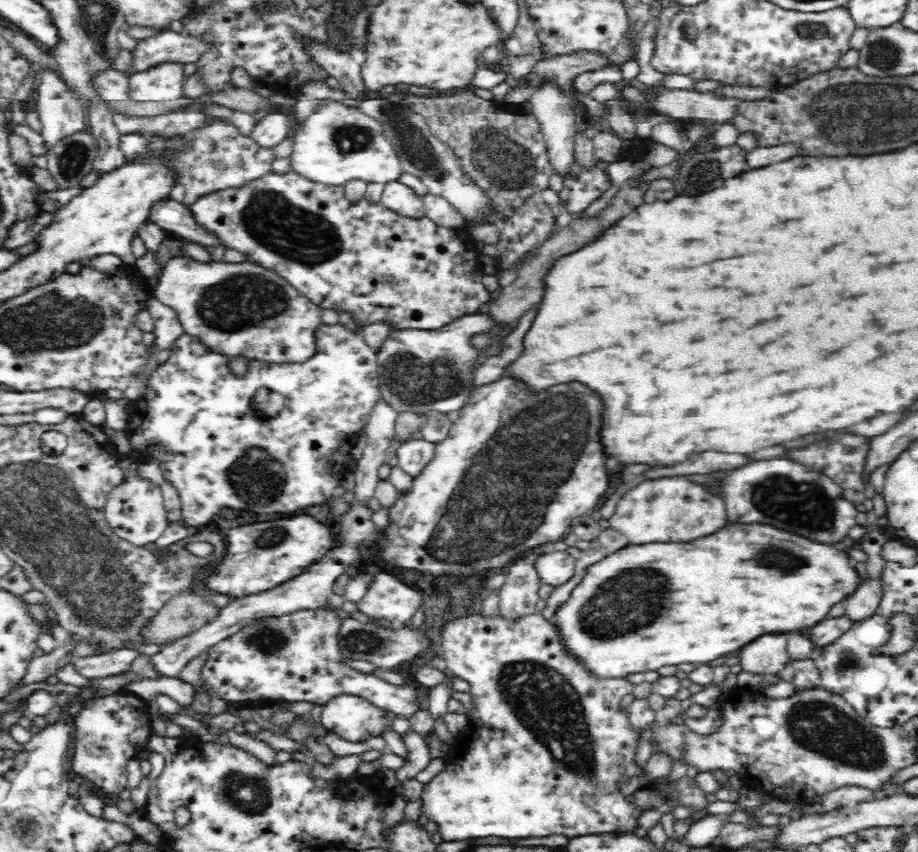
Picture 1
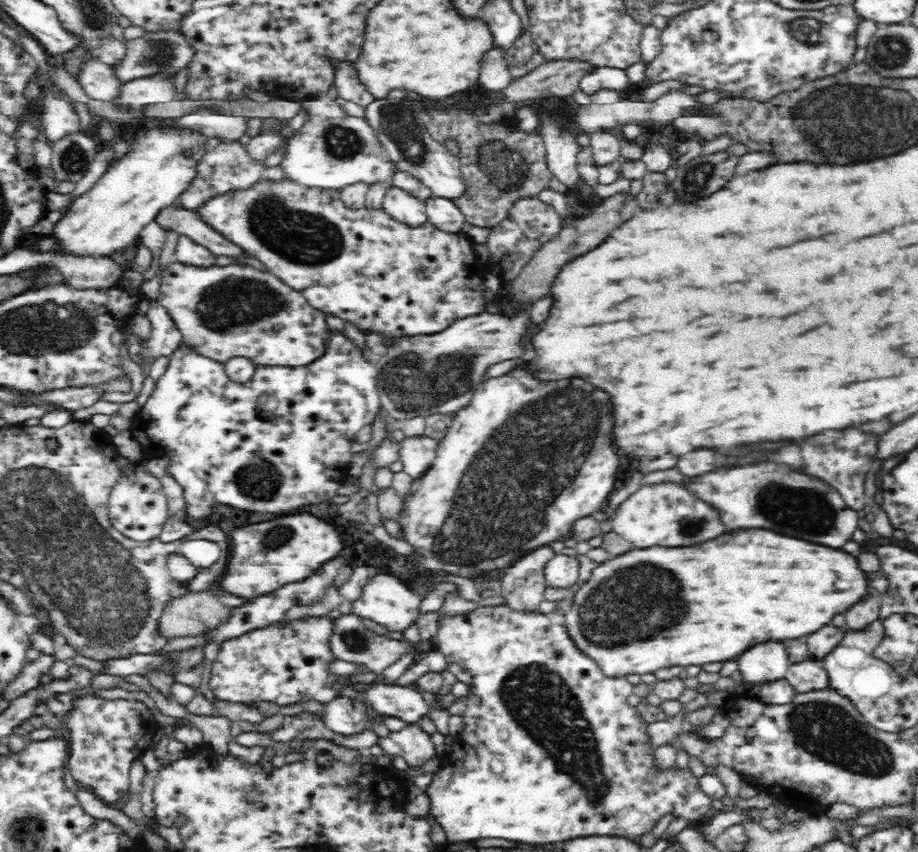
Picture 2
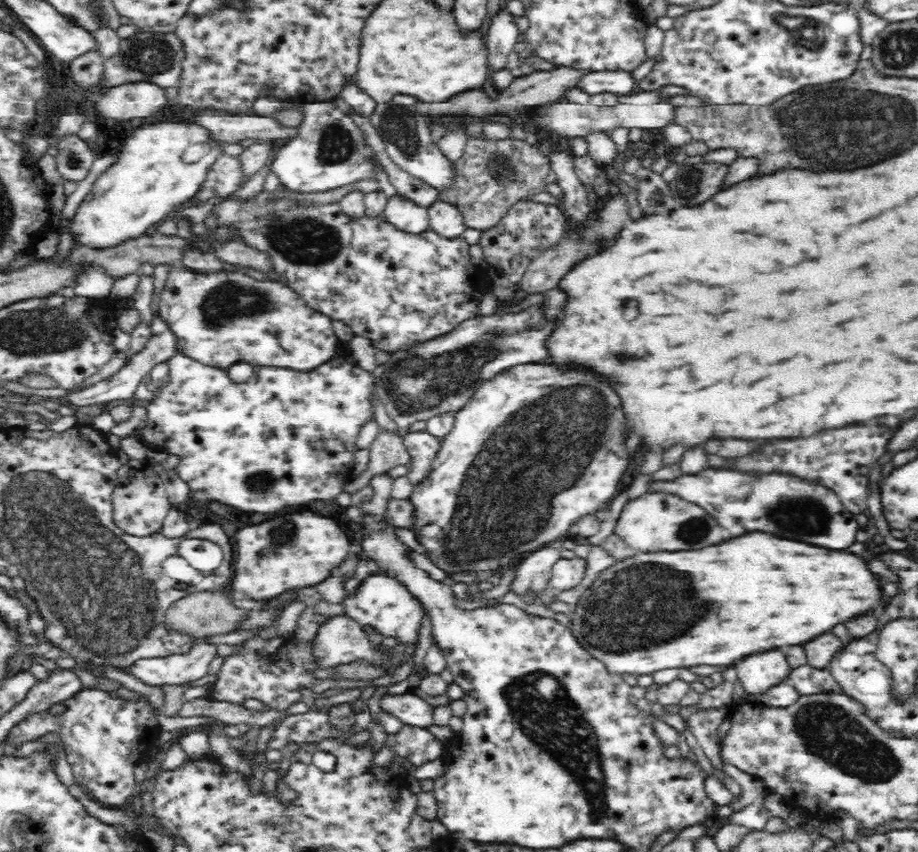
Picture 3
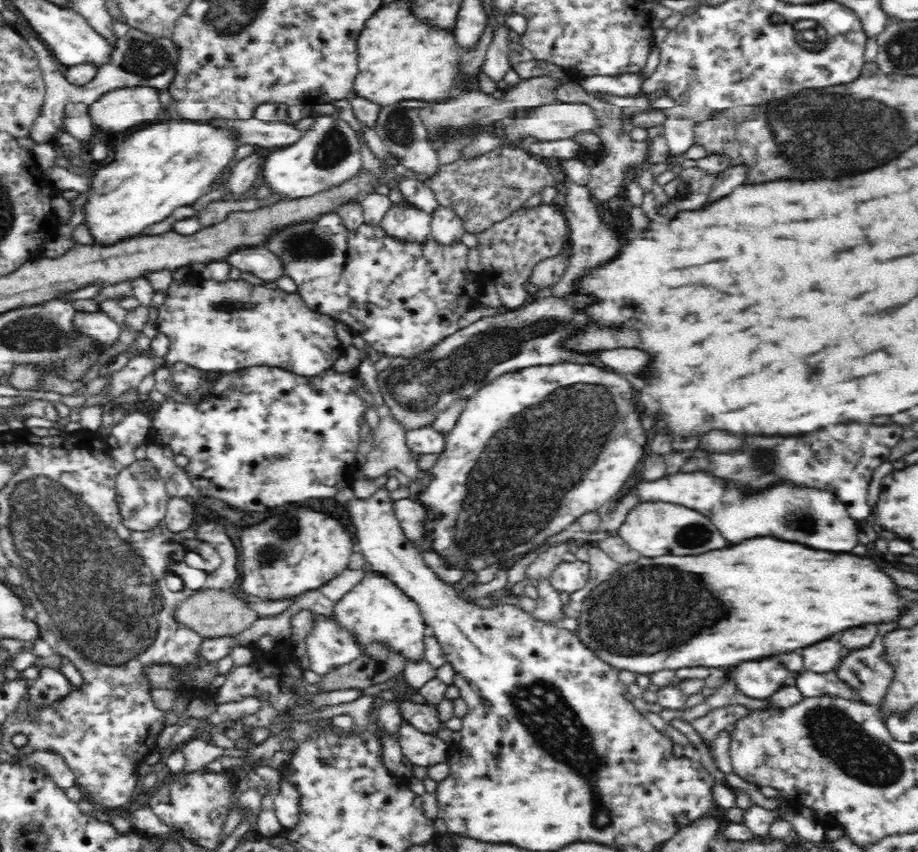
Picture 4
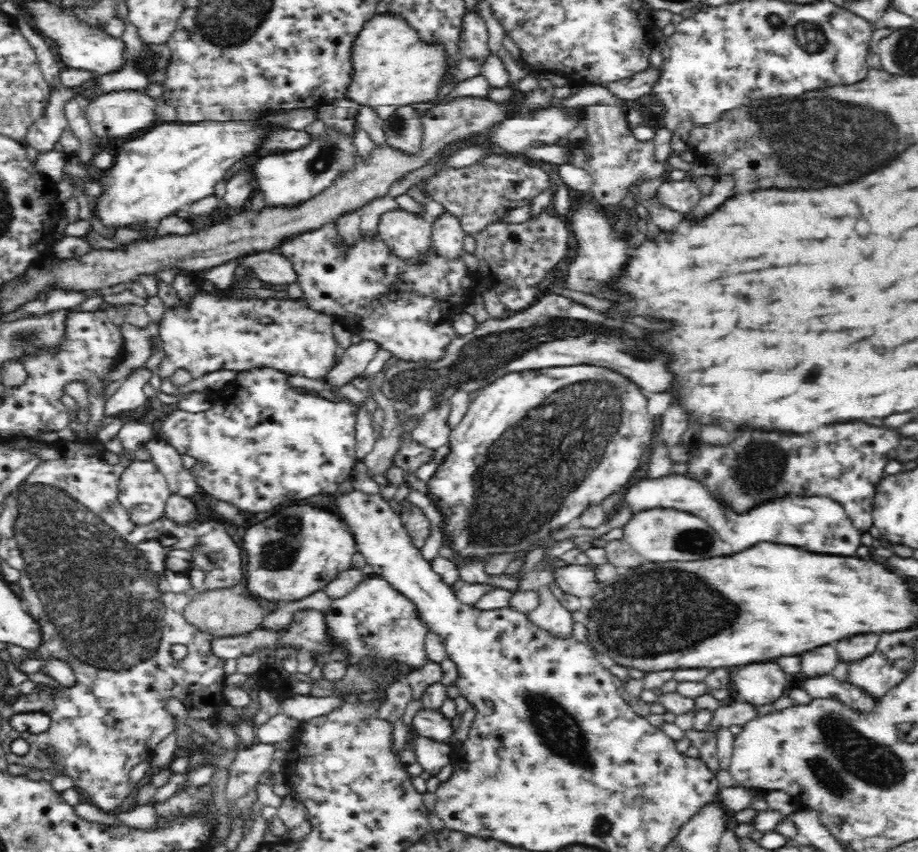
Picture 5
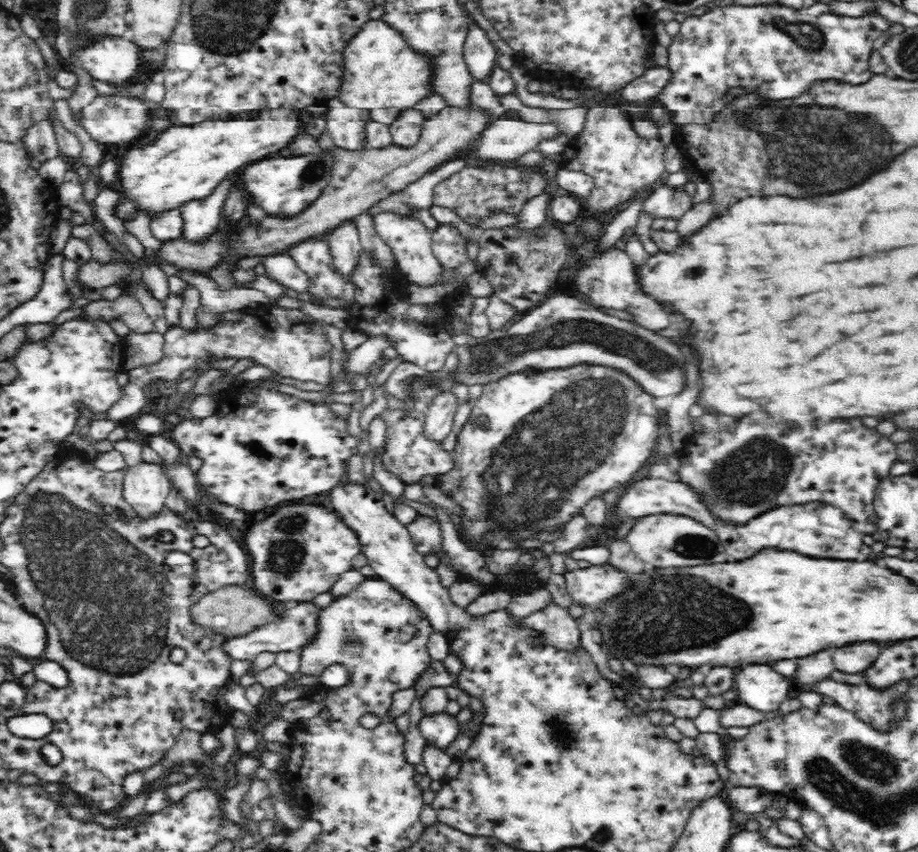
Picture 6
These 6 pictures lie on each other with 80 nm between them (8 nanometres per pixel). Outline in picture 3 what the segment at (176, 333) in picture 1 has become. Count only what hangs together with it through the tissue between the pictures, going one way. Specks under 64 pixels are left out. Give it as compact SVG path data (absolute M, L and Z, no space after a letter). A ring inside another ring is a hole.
M156 310L156 314L152 315L150 320L150 330L152 334L146 342L145 347L130 356L128 362L118 371L104 380L99 380L86 386L82 390L70 390L66 392L62 398L68 402L70 407L82 408L82 406L94 406L94 404L104 404L112 400L131 398L136 391L140 380L149 374L151 369L158 363L166 362L174 353L178 351L178 335L170 329L170 325L166 319L160 315L160 311Z

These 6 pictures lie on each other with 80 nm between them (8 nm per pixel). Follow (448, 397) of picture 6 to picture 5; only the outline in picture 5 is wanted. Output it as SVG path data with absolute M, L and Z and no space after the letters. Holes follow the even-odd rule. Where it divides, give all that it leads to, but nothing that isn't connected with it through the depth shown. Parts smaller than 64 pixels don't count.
M449 401L442 402L427 411L420 418L417 427L409 432L412 442L417 442L422 448L438 450L448 444L450 429L445 425L449 413Z

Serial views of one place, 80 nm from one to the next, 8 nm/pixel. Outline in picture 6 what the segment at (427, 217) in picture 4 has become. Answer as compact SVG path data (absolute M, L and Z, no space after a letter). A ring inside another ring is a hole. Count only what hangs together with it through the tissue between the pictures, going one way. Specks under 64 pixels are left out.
M388 211L379 212L374 217L374 227L376 227L378 236L384 241L384 244L389 246L392 256L396 260L396 266L401 274L406 276L406 280L422 287L435 286L441 271L441 264L431 247L432 229L411 215Z

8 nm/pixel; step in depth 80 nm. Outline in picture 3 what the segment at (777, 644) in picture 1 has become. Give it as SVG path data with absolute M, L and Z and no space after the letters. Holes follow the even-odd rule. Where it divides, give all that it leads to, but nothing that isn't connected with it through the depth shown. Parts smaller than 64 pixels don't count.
M772 648L772 650L744 656L736 664L736 670L745 692L756 694L764 692L779 682L786 681L790 664L786 660L786 654L780 648Z

